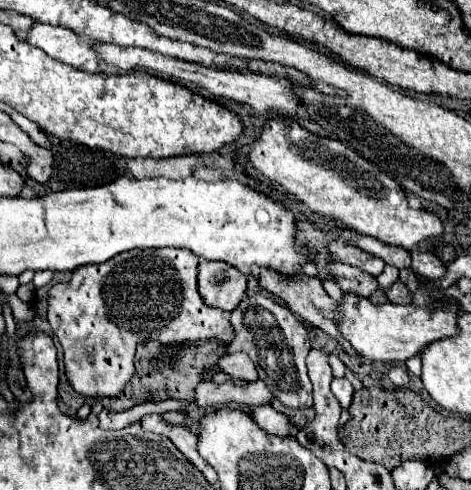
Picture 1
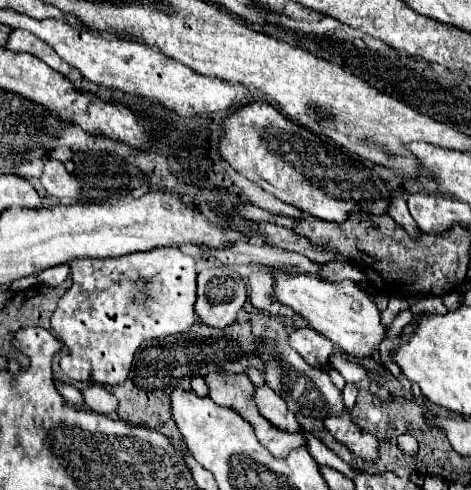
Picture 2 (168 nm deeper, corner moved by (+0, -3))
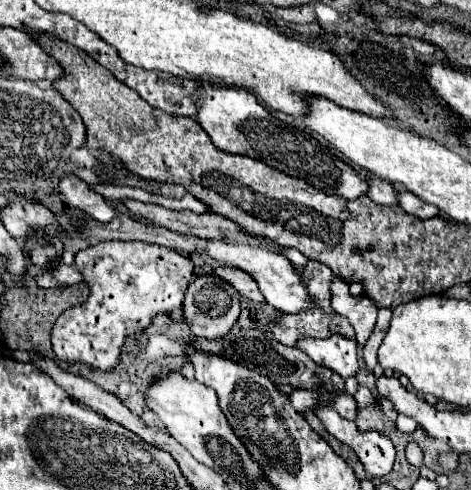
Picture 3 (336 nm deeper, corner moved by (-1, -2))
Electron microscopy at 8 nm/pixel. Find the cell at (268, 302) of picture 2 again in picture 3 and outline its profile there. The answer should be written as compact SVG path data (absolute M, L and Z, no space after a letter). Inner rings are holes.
M218 266L214 268L214 274L218 274L222 280L230 282L242 296L250 298L256 304L264 304L262 292L258 290L258 284L254 282L254 278L250 278L246 272L234 268L234 266Z

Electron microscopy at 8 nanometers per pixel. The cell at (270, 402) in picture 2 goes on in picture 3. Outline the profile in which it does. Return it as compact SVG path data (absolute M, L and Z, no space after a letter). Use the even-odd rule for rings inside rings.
M294 390L290 396L288 396L292 408L296 412L302 412L302 410L316 410L316 402L318 402L318 394L314 394L312 390Z

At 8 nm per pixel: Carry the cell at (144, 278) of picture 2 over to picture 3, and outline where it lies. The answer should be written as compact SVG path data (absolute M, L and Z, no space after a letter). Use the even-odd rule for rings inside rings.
M106 240L76 254L74 266L90 288L84 304L60 314L52 328L52 350L64 362L80 362L92 370L112 372L120 364L124 340L146 332L156 314L170 316L182 306L194 264L188 256L148 242Z

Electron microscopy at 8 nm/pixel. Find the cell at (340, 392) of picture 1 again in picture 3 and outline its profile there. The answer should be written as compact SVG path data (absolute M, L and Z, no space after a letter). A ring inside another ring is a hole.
M358 386L358 390L354 392L354 400L356 400L356 404L360 408L364 408L364 406L368 406L368 404L374 402L374 398L372 398L372 394L370 394L370 390L366 386Z

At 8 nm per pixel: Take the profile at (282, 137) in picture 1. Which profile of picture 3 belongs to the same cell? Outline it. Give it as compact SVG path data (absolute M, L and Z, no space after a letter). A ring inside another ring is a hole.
M208 88L198 90L194 100L200 104L198 122L212 138L214 146L228 154L250 156L278 168L294 178L302 178L326 194L354 200L368 192L368 182L342 158L332 154L330 144L320 134L310 134L306 128L290 126L272 116L254 94L242 88Z

